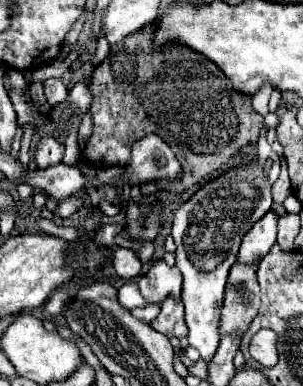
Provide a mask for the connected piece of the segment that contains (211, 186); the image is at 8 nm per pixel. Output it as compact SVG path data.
M259 160L247 162L243 166L235 166L229 172L219 174L217 178L209 180L205 186L201 186L185 204L181 204L173 218L173 240L175 240L175 256L177 256L177 268L183 274L183 290L181 300L185 304L185 322L189 328L189 344L195 346L201 352L203 360L211 360L211 354L215 354L219 344L219 310L223 304L227 274L233 262L237 260L237 250L243 240L243 236L251 230L251 226L263 218L271 210L273 198L271 198L271 184L267 180L267 174L263 170L263 164Z

